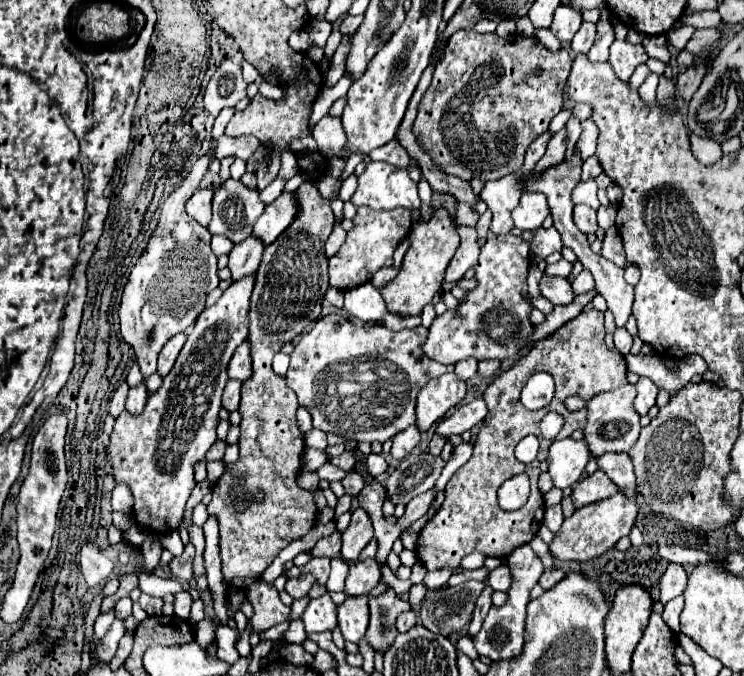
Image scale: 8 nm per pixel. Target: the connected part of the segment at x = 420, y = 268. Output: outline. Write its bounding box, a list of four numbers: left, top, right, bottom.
[379,210,459,316]

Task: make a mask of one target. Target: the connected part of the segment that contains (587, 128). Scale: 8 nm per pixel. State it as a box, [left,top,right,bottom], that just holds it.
[577,120,599,160]

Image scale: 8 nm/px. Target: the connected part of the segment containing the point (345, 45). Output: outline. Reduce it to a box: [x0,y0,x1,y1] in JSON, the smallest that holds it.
[325,36,351,88]

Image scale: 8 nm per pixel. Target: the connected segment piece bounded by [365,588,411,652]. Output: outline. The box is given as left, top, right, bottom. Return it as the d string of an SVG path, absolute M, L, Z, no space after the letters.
M391 588L379 596L379 598L369 598L369 610L371 610L371 620L365 638L373 646L373 650L385 652L389 648L389 642L395 640L397 630L393 628L393 622L397 616L405 610L411 610L409 602L403 602Z

